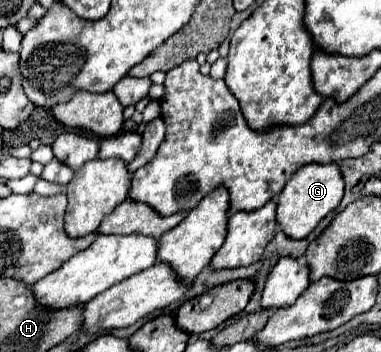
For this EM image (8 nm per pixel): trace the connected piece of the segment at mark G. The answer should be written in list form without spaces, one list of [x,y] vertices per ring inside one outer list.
[[[305,164],[291,176],[283,192],[277,196],[277,224],[291,238],[305,238],[323,216],[339,206],[343,188],[345,182],[339,164]]]

